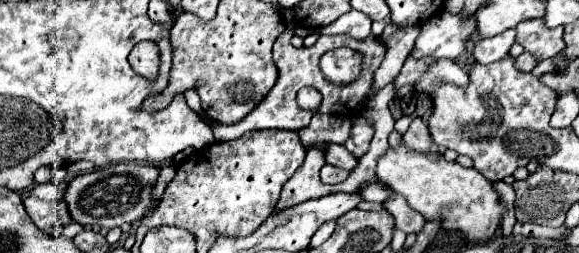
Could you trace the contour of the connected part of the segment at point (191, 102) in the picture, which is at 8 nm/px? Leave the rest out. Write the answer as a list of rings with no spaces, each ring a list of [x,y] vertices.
[[[186,89],[184,91],[184,97],[186,97],[186,103],[192,111],[196,113],[202,113],[202,105],[200,105],[200,97],[198,97],[198,89]]]

